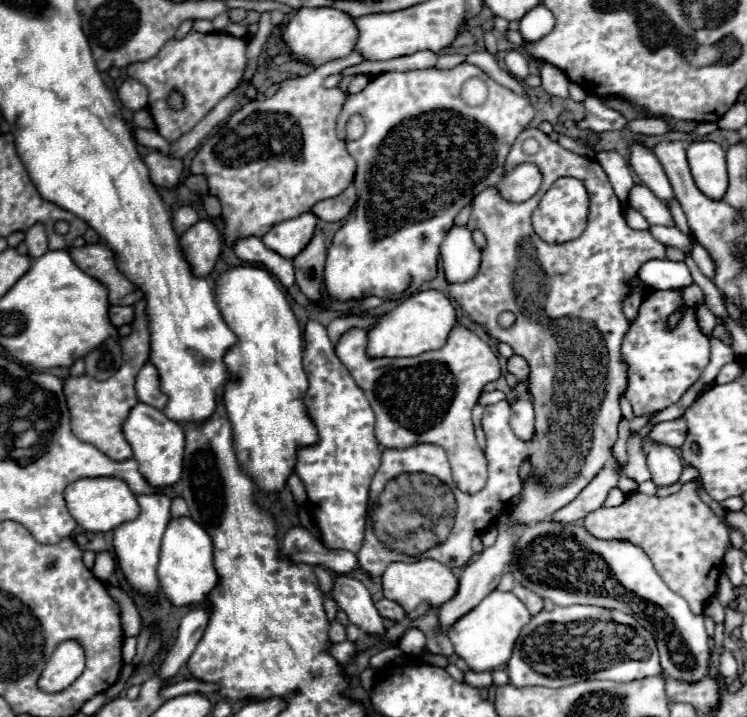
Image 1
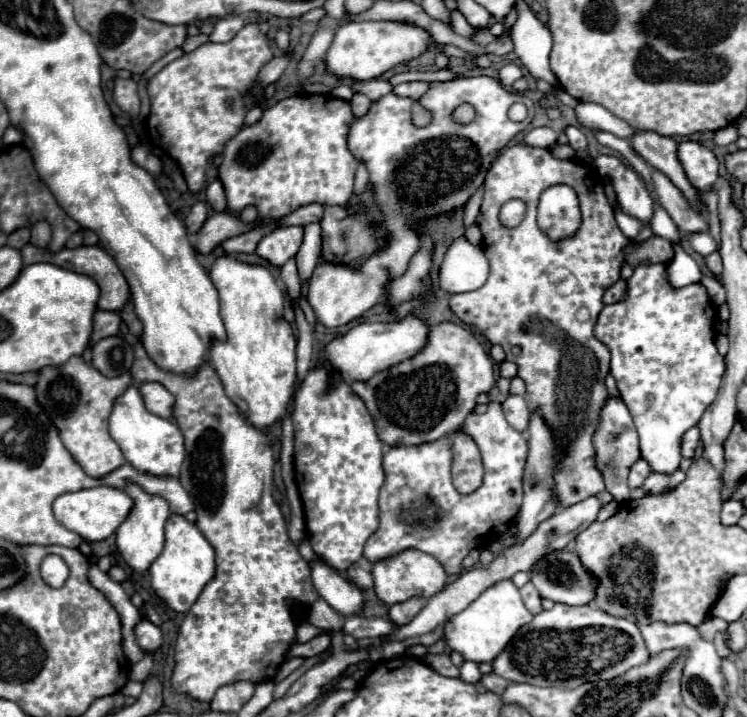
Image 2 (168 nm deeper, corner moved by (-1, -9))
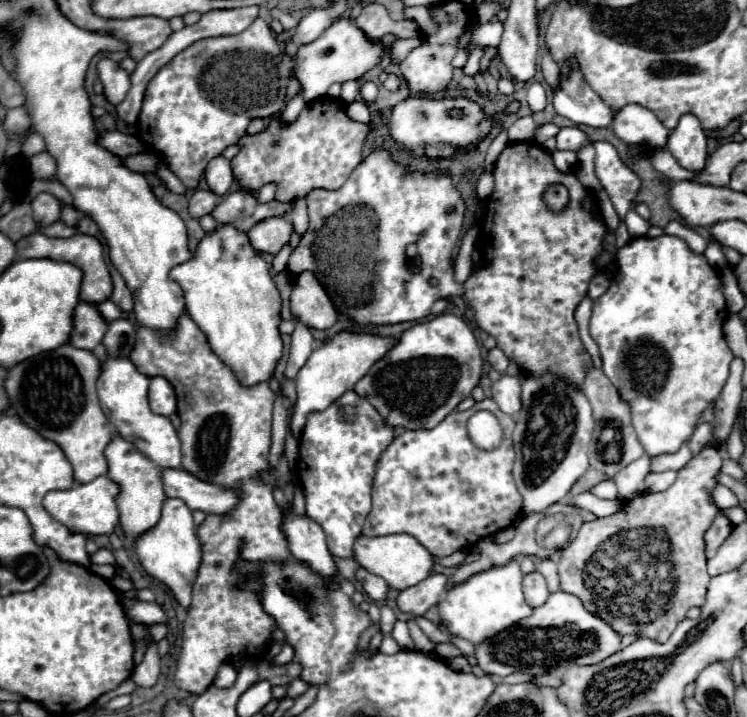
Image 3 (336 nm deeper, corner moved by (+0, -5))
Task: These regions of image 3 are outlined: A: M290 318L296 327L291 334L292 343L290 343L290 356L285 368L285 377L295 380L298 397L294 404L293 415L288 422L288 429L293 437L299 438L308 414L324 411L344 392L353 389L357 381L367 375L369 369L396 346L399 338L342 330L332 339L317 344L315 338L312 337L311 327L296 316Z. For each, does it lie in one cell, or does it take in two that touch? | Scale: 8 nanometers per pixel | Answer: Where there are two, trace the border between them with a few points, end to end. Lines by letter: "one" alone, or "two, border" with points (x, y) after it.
A: two, border (317, 344), (299, 369), (295, 379)

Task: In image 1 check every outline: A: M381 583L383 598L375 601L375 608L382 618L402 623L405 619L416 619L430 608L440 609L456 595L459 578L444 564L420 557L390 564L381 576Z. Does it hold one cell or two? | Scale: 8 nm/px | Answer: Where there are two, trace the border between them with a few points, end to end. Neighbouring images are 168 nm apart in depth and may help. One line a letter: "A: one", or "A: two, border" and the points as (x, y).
A: two, border (383, 597), (385, 596), (396, 601), (403, 608), (407, 618)

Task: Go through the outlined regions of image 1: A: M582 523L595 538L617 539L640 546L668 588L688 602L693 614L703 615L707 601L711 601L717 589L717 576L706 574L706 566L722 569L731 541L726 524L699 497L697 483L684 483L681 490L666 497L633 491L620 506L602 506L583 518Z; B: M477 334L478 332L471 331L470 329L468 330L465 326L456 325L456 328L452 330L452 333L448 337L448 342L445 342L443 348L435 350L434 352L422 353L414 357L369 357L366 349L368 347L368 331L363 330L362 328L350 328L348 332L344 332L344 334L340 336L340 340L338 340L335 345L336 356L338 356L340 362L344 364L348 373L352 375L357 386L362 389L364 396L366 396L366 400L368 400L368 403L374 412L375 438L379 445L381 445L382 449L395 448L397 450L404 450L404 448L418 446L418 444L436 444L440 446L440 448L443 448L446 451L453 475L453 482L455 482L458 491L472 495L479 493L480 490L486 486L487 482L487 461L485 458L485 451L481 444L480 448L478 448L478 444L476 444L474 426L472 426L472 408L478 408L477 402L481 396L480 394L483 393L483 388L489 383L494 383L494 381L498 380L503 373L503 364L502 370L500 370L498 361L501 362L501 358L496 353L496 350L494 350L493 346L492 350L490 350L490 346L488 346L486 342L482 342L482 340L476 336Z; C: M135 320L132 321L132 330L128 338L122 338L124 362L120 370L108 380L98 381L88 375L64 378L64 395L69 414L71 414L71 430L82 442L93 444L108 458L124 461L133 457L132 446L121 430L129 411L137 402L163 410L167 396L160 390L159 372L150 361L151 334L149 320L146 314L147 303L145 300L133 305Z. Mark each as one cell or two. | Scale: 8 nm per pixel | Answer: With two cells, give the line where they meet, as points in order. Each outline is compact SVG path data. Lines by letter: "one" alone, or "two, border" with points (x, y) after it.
A: one
B: one
C: two, border (148, 360), (137, 372), (134, 381), (135, 393), (139, 401)

